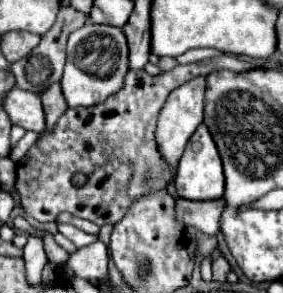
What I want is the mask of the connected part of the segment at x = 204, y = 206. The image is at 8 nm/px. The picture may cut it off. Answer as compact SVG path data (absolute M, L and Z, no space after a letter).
M178 198L176 200L176 214L182 224L194 226L204 234L218 234L220 232L220 216L224 210L224 198L206 200L206 202L192 202Z

